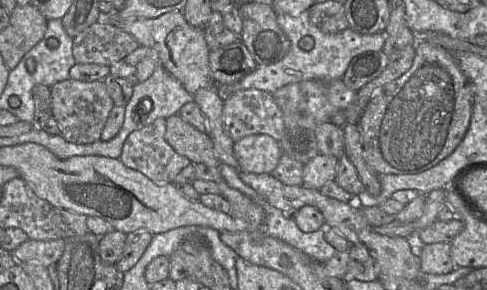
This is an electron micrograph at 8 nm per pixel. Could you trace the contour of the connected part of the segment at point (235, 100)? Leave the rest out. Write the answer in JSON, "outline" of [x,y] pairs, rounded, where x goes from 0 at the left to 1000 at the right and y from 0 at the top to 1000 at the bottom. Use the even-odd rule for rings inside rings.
{"outline":[[[530,307],[458,331],[458,410],[480,490],[517,462],[546,462],[575,490],[583,462],[577,376],[556,321]]]}

